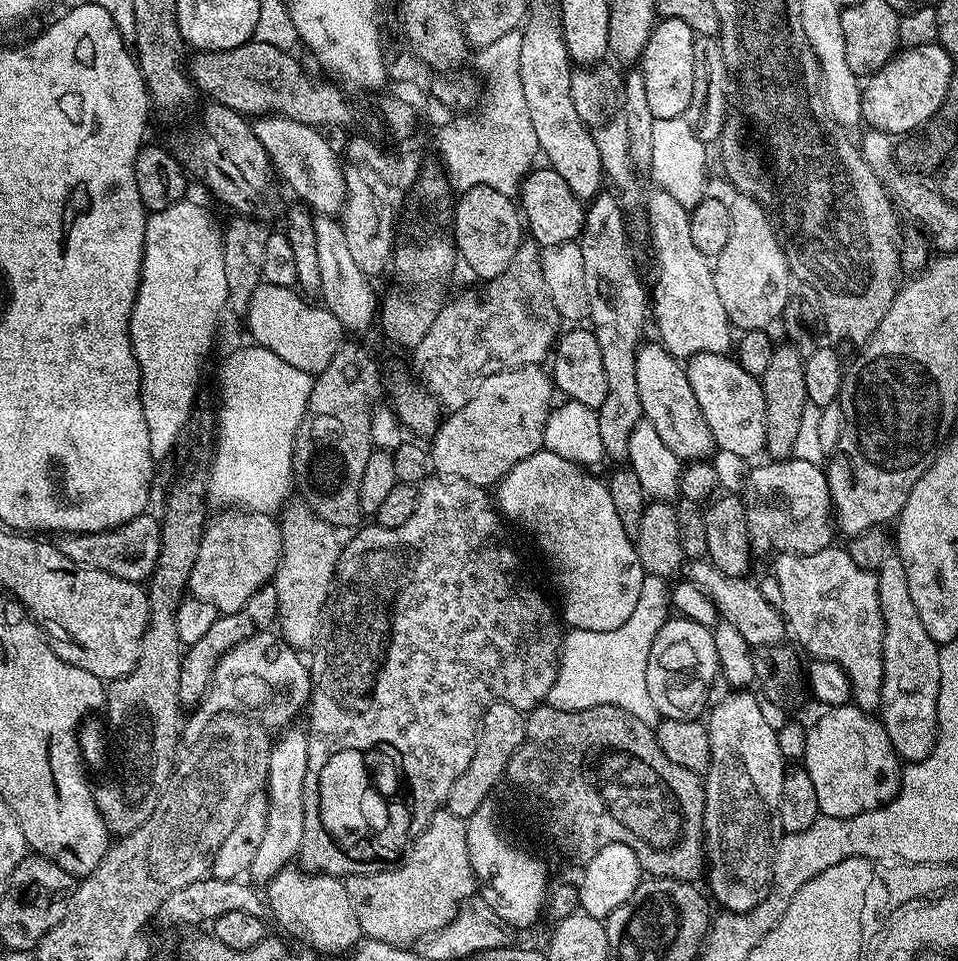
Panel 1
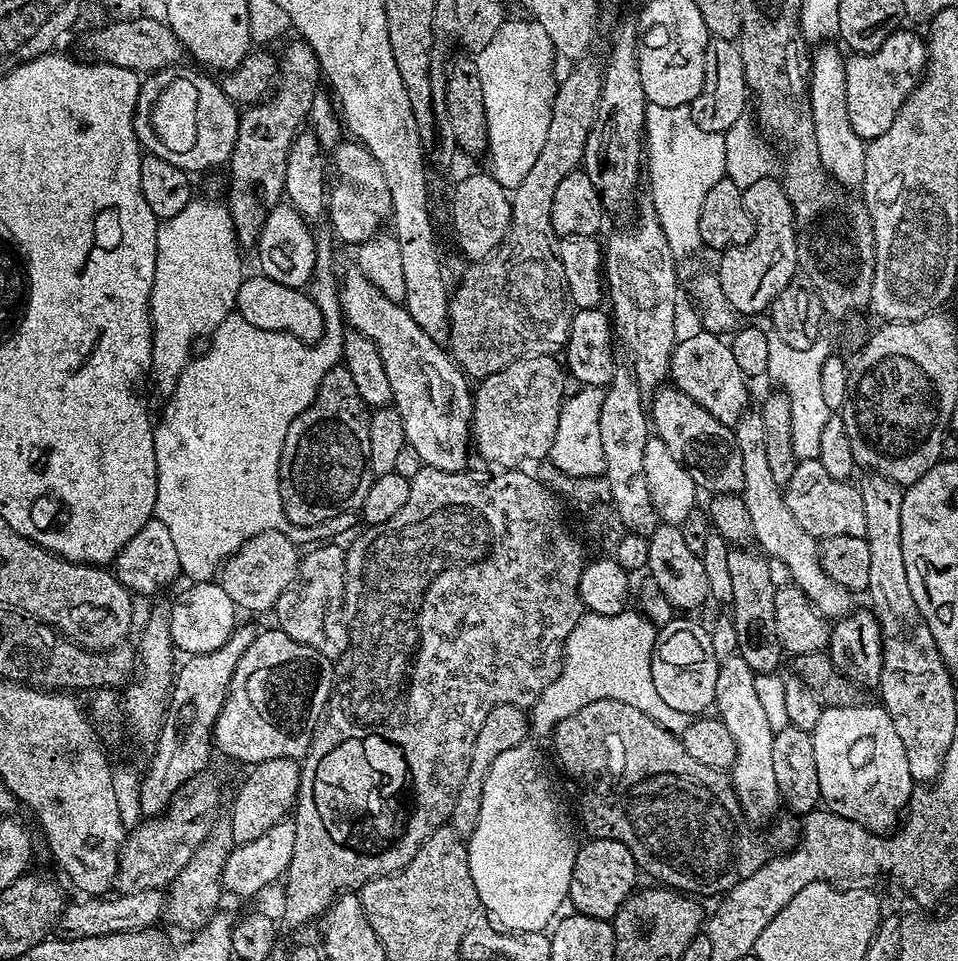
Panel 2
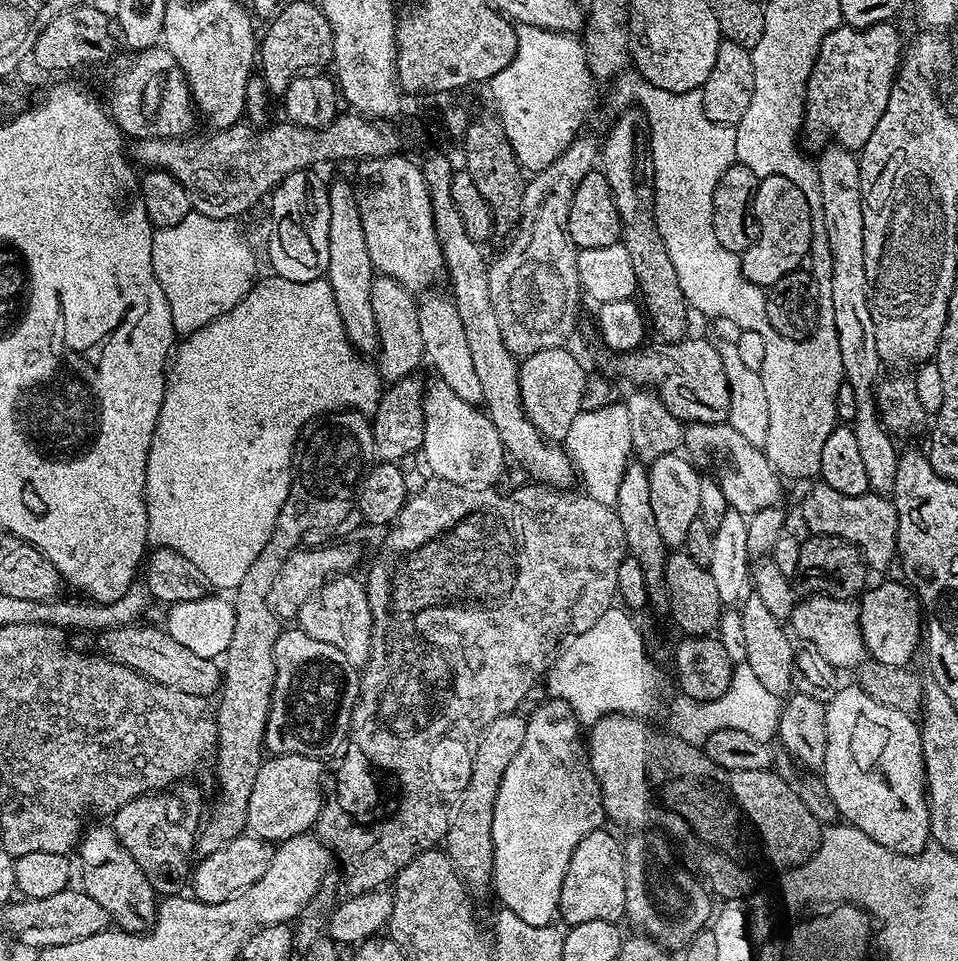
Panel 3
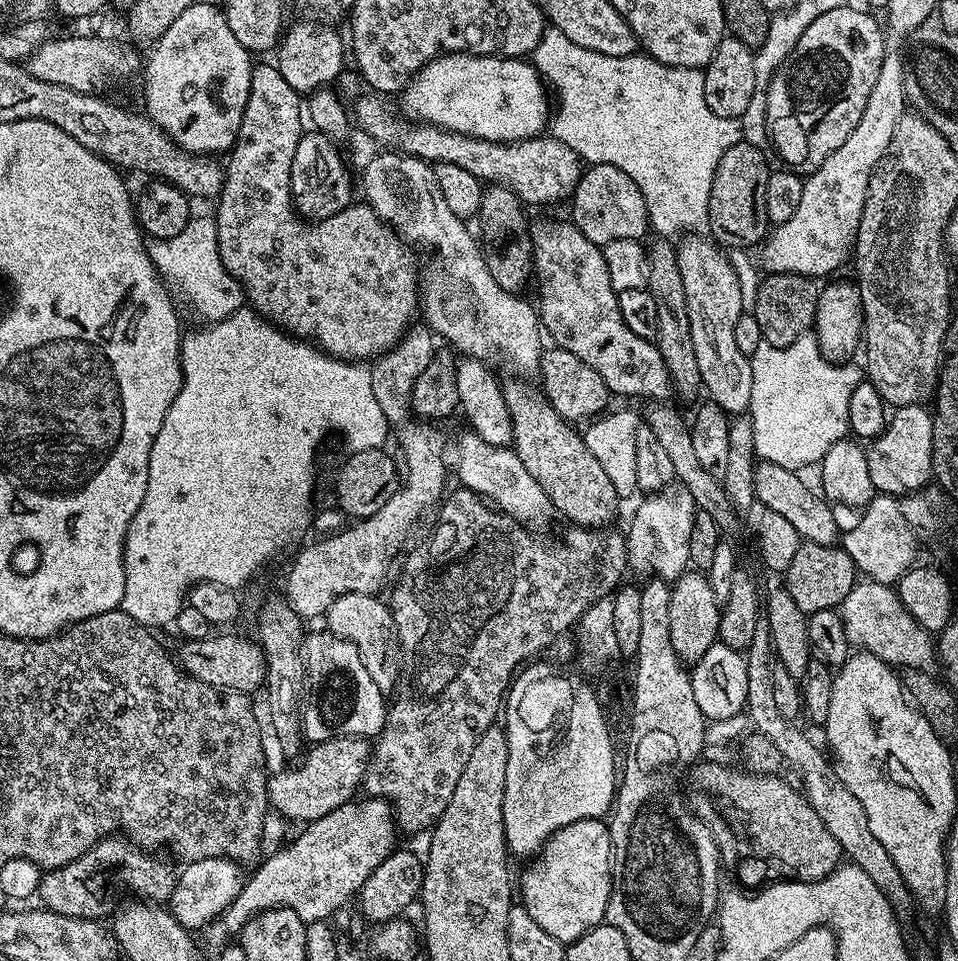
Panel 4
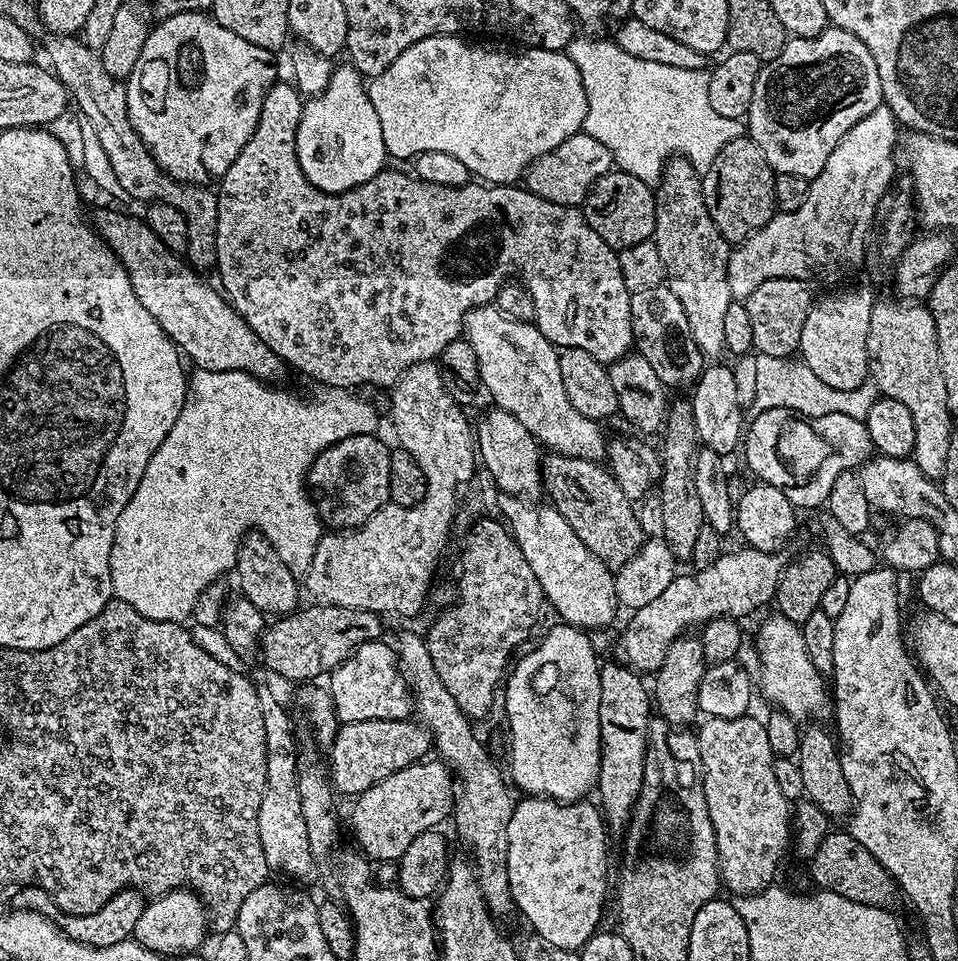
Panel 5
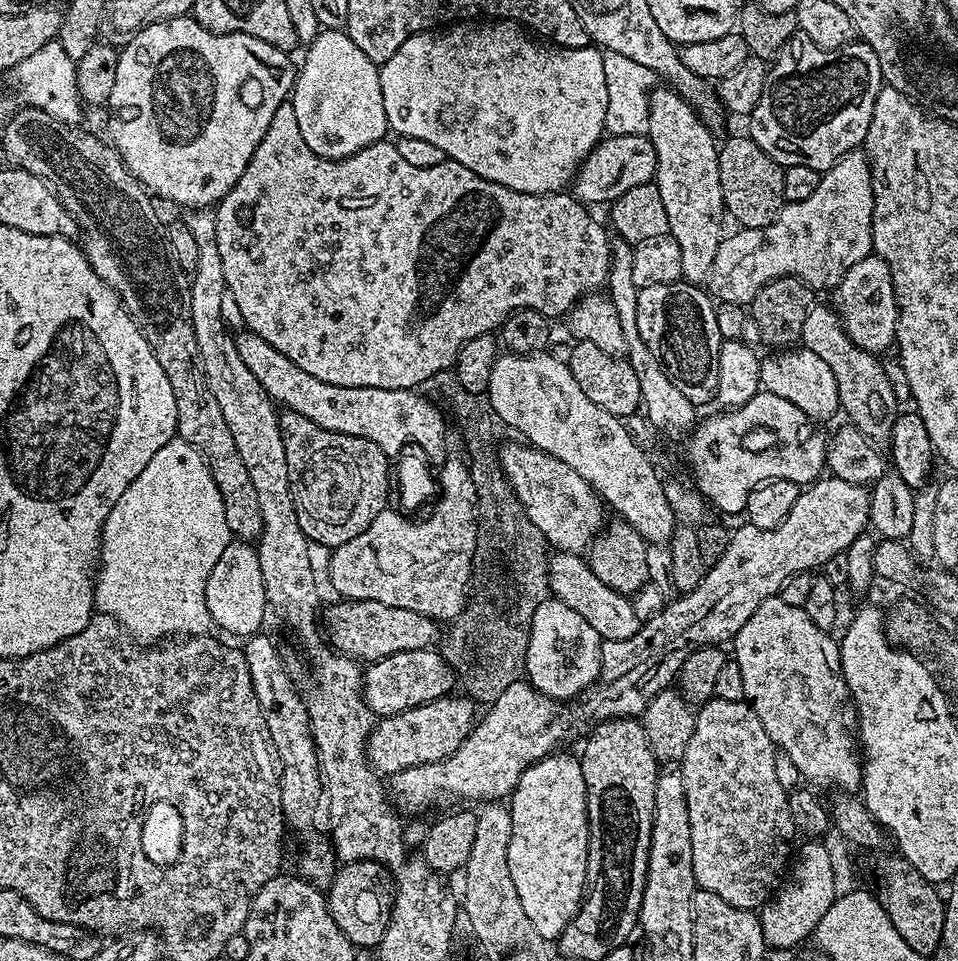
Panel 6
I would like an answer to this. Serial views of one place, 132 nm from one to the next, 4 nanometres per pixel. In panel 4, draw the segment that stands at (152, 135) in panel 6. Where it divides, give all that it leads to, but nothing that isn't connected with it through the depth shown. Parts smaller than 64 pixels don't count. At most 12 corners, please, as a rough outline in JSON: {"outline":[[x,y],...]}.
{"outline":[[197,2],[151,45],[143,111],[182,150],[227,153],[253,57]]}

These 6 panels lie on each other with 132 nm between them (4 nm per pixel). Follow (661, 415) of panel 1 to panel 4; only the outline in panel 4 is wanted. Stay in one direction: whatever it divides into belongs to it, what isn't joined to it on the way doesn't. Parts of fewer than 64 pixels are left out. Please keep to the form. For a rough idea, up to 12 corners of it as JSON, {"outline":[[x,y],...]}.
{"outline":[[761,461],[759,505],[788,519],[803,541],[833,545],[833,512],[799,473]]}

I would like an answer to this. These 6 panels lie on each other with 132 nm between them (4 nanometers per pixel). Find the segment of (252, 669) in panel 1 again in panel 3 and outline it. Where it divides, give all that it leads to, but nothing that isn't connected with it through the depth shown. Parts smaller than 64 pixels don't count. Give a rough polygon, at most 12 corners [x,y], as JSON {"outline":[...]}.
{"outline":[[299,626],[274,642],[269,753],[339,749],[361,673]]}

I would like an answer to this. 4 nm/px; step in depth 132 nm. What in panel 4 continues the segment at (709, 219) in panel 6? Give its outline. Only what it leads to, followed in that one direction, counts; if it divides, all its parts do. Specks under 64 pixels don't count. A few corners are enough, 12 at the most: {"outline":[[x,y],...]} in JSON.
{"outline":[[711,239],[675,249],[701,385],[723,412],[751,406],[746,312]]}

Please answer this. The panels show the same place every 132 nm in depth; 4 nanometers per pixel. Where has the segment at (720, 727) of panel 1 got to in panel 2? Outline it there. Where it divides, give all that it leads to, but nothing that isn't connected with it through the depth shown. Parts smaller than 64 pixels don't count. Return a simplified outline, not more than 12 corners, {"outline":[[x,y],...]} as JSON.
{"outline":[[735,654],[720,661],[714,701],[734,738],[730,769],[745,821],[781,807],[774,735]]}

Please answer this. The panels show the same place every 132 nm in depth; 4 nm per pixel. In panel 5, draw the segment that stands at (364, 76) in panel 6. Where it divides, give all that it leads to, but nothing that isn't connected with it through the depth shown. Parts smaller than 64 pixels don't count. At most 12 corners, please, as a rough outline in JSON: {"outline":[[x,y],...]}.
{"outline":[[333,67],[303,101],[296,153],[323,192],[385,171],[365,77]]}

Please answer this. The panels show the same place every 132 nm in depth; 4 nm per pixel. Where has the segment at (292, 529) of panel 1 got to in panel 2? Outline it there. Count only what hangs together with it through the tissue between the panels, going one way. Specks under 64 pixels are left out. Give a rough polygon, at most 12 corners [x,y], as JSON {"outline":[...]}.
{"outline":[[345,549],[303,553],[274,609],[280,631],[317,650],[342,596]]}

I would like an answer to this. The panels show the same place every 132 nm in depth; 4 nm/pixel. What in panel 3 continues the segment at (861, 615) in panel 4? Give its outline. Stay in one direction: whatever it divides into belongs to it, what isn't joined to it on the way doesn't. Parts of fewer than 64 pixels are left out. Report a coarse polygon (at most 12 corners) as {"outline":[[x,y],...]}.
{"outline":[[809,595],[790,628],[839,670],[868,656],[860,605]]}

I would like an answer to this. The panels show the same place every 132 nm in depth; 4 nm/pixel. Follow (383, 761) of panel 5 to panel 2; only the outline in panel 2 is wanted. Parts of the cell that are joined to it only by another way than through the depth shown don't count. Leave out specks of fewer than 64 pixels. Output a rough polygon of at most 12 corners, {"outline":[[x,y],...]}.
{"outline":[[255,765],[232,800],[233,845],[293,811],[301,765]]}

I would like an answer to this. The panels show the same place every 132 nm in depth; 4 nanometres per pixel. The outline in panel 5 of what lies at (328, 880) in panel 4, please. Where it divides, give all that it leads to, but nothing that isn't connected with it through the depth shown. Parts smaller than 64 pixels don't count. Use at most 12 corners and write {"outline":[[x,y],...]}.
{"outline":[[425,758],[355,797],[352,832],[399,861],[454,808],[453,773]]}

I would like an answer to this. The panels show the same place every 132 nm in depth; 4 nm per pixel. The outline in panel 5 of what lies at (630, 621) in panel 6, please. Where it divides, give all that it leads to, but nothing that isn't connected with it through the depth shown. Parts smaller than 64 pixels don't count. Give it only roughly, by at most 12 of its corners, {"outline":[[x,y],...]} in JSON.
{"outline":[[551,503],[500,516],[565,624],[606,627],[613,569]]}

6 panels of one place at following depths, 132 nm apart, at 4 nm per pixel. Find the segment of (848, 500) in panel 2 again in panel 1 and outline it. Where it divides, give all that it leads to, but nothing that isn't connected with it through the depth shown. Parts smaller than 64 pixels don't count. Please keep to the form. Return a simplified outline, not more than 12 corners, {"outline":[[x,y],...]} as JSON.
{"outline":[[798,459],[748,476],[748,538],[760,552],[833,543],[828,477]]}

